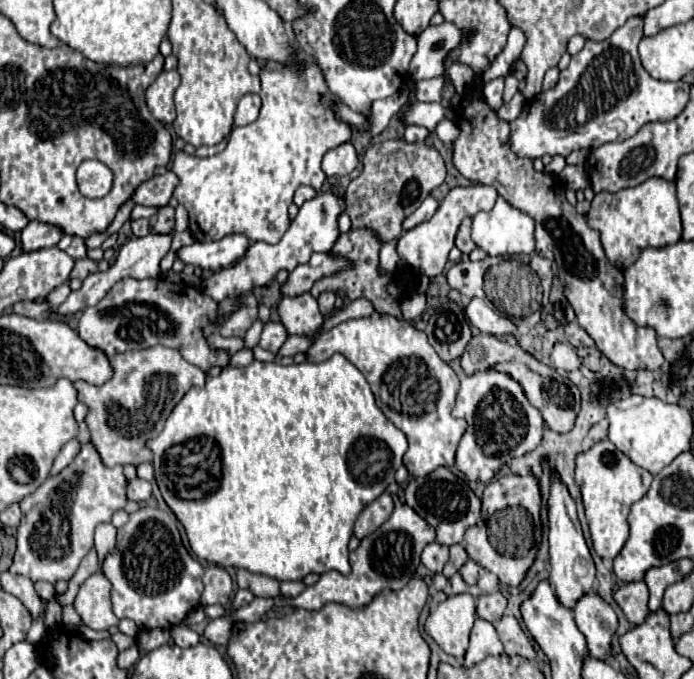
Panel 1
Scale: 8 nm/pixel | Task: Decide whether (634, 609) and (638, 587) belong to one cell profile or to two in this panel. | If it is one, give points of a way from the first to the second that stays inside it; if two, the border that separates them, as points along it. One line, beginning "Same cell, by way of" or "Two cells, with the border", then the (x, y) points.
Same cell, by way of (640, 598)

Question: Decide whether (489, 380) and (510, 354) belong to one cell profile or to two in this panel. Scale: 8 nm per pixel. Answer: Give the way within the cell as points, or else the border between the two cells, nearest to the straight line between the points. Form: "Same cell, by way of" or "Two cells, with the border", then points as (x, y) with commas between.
Two cells, with the border (466, 375), (473, 375), (485, 370), (497, 370), (497, 372), (508, 374), (513, 380), (520, 383), (529, 402), (541, 412), (544, 425)

